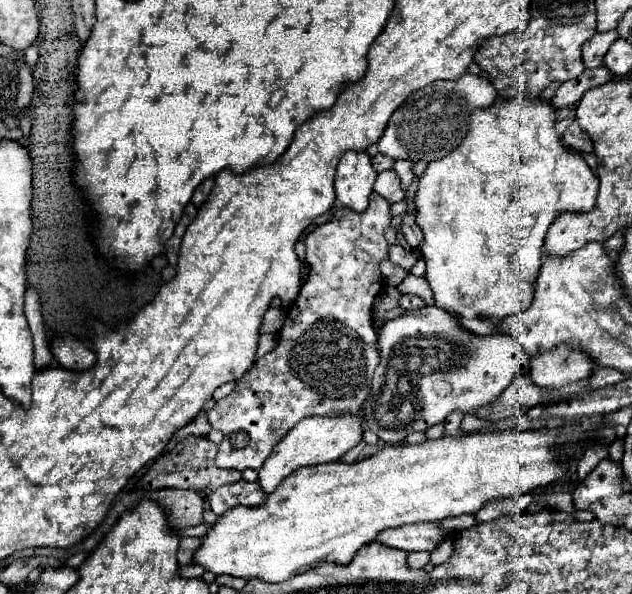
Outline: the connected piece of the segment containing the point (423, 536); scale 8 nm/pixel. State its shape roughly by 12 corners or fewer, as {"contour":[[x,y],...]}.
{"contour":[[438,524],[382,530],[376,542],[398,550],[434,550]]}

